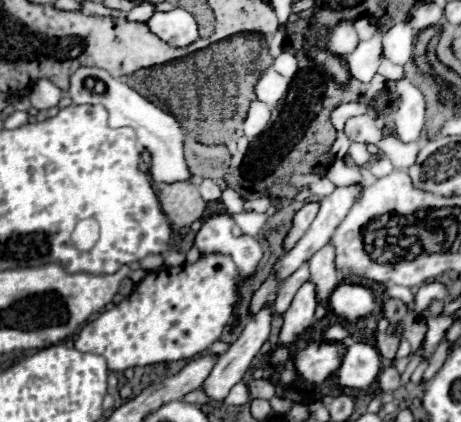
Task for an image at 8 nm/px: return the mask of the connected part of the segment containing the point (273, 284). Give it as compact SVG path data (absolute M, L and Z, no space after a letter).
M268 276L266 282L260 286L260 290L254 292L254 298L252 298L252 304L250 304L250 312L256 314L264 304L272 304L274 298L276 298L276 292L278 292L278 282L274 276Z

